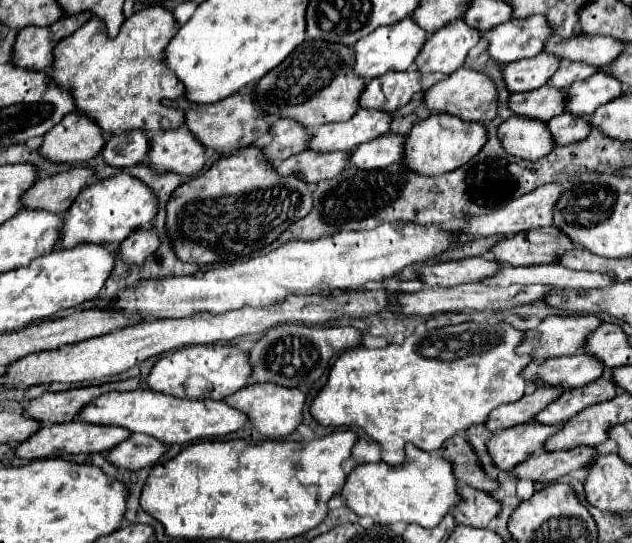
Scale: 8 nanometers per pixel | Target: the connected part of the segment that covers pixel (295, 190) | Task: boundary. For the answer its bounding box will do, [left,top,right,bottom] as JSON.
[167,146,311,266]

